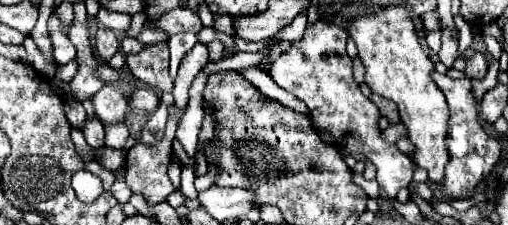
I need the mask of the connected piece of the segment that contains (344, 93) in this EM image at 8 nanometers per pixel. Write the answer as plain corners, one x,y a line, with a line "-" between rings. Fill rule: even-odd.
317,20
305,28
305,34
299,42
293,42
269,70
269,76
287,92
297,96
307,104
313,124
321,134
331,136
345,156
353,156
359,162
371,162
377,168
377,182
395,200
401,188
407,188
413,180
411,160
395,146
387,144
379,128
379,110
377,106
361,94
360,86
353,80
351,58
345,52
347,32
333,22

